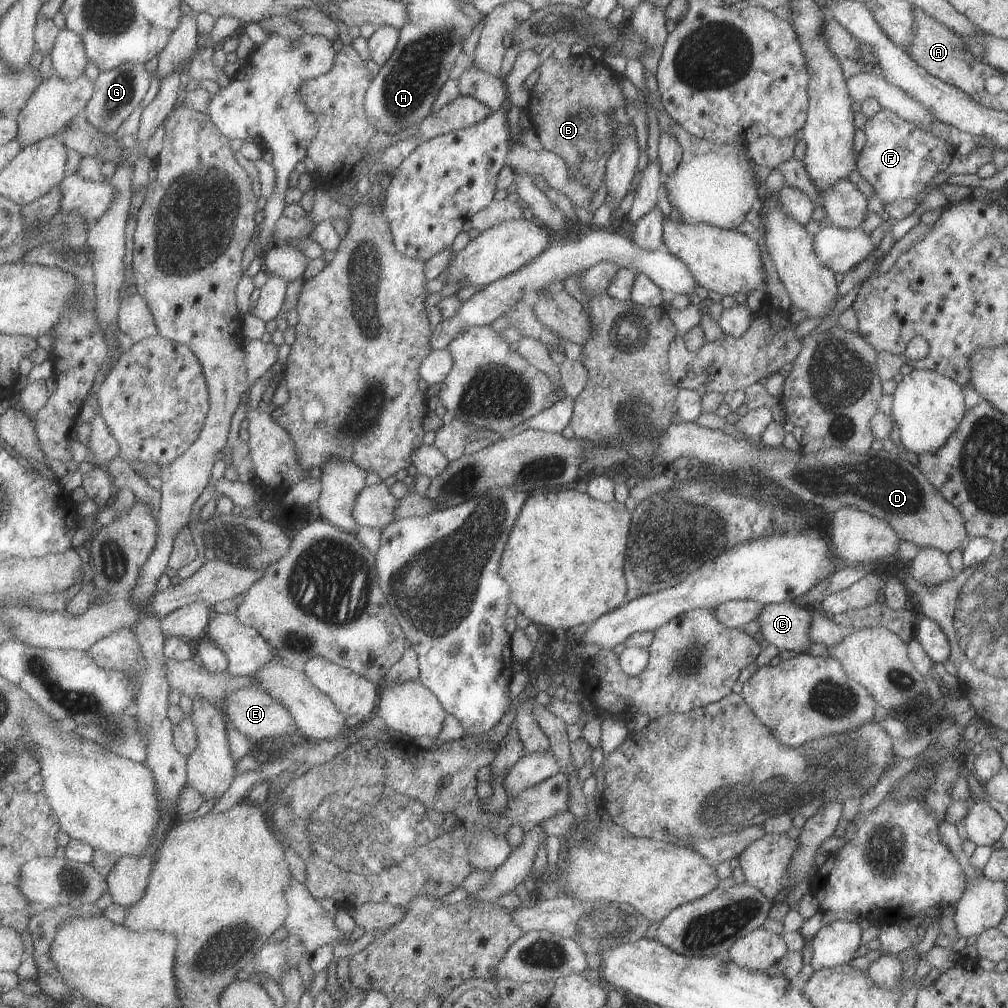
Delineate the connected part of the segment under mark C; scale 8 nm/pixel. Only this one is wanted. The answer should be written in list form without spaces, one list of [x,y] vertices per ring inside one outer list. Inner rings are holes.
[[[791,601],[767,604],[756,619],[763,639],[779,651],[792,650],[799,654],[809,649],[811,614],[805,607],[795,606]]]

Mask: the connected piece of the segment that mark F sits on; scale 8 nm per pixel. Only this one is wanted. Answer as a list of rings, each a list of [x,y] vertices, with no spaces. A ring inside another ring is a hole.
[[[882,107],[876,114],[866,118],[862,130],[866,140],[856,156],[856,170],[872,186],[874,197],[882,204],[917,196],[928,186],[931,178],[945,171],[955,158],[953,148],[947,142]]]

